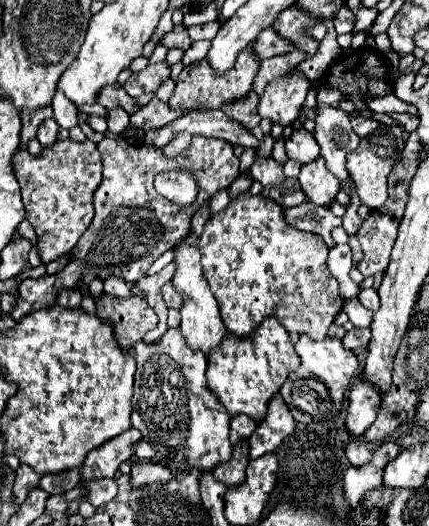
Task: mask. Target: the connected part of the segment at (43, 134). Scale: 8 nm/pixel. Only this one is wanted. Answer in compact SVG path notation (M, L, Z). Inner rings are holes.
M46 119L40 123L40 129L38 129L38 141L40 145L44 147L52 147L56 141L58 141L58 123L54 119Z

